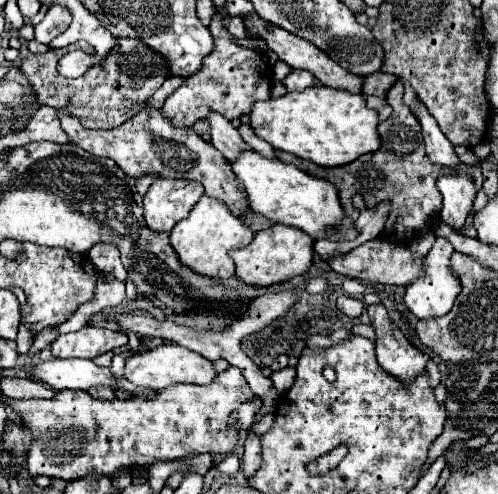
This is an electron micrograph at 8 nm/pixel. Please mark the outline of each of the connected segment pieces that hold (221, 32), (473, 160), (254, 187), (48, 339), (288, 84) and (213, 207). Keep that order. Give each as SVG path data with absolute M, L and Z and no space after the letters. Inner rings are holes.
M227 6L215 8L209 30L215 40L215 50L207 56L201 72L189 76L163 104L163 112L173 124L195 124L203 120L211 110L223 114L227 120L239 118L251 112L251 104L257 100L267 100L271 96L271 66L265 60L265 52L243 48L229 34L225 20L229 18Z
M457 146L455 148L455 152L457 152L457 156L459 156L459 160L463 162L463 164L469 164L469 166L475 166L475 164L479 164L481 160L475 156L475 152L473 150L469 150L469 148L463 148L463 146Z
M241 150L237 160L229 162L237 180L245 186L247 200L251 210L263 214L271 222L281 222L287 226L295 226L315 240L319 238L355 238L353 222L345 218L343 208L337 198L337 188L321 178L309 176L293 164L285 164L279 158L265 158L255 150ZM333 228L333 230L329 230Z
M45 328L43 332L39 332L39 334L35 336L35 340L33 340L33 348L31 348L31 352L29 352L29 354L33 354L33 352L39 352L39 350L47 348L55 338L57 338L57 330L49 330L49 328Z
M291 70L291 74L283 80L283 84L289 92L293 92L293 90L301 92L301 90L315 84L315 76L311 72L305 72L305 70Z
M203 194L189 216L185 220L179 220L171 230L171 246L175 248L179 260L191 270L215 280L225 280L235 274L235 264L229 256L229 250L247 246L253 236L253 230L241 218L233 216L229 208L225 208L225 204Z

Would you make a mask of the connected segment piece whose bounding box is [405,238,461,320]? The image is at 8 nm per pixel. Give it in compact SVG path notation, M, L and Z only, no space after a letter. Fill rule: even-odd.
M435 238L433 248L429 250L429 254L427 254L425 260L423 260L423 262L425 262L425 276L407 286L405 304L407 304L407 308L409 308L419 320L445 316L445 314L451 310L453 300L455 300L457 294L461 292L461 284L459 284L459 280L453 276L453 272L451 272L451 268L449 268L449 258L451 258L451 254L453 254L453 246L449 244L449 240Z

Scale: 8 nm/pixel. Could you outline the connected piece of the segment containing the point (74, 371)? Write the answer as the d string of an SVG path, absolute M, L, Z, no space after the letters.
M53 358L53 360L39 362L37 366L29 364L25 370L31 376L37 376L41 382L47 382L53 390L63 390L63 388L89 390L93 386L109 386L113 390L121 388L129 396L135 396L135 398L147 398L153 394L157 396L157 390L137 388L135 384L129 384L129 380L125 380L125 378L115 378L109 368L101 368L101 366L93 364L91 360Z

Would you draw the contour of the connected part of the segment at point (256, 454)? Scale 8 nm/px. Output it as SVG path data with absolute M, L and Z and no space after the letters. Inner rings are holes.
M247 436L245 440L245 452L243 452L243 470L245 476L253 476L255 470L261 464L261 444L259 444L259 436Z

